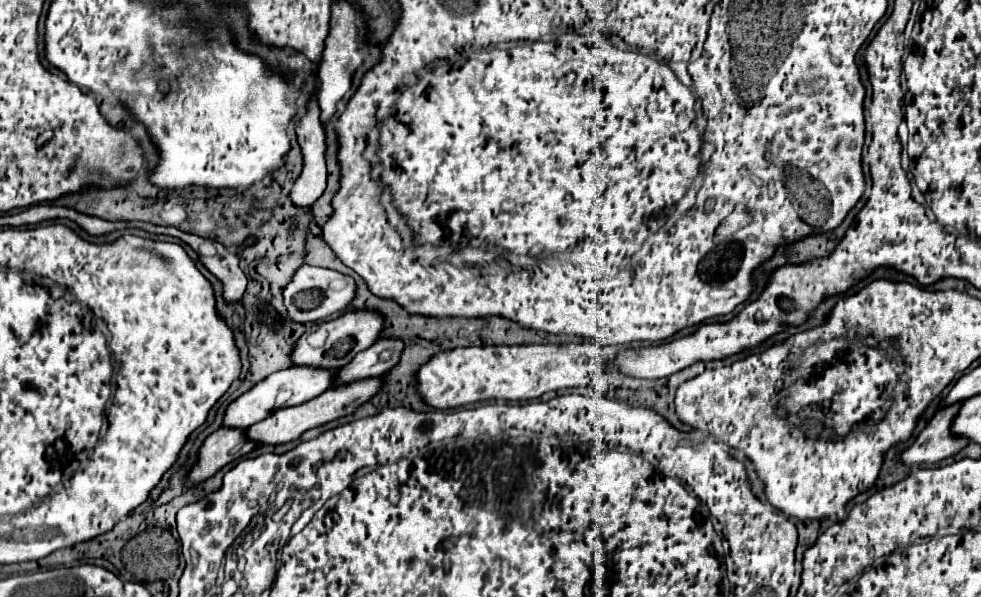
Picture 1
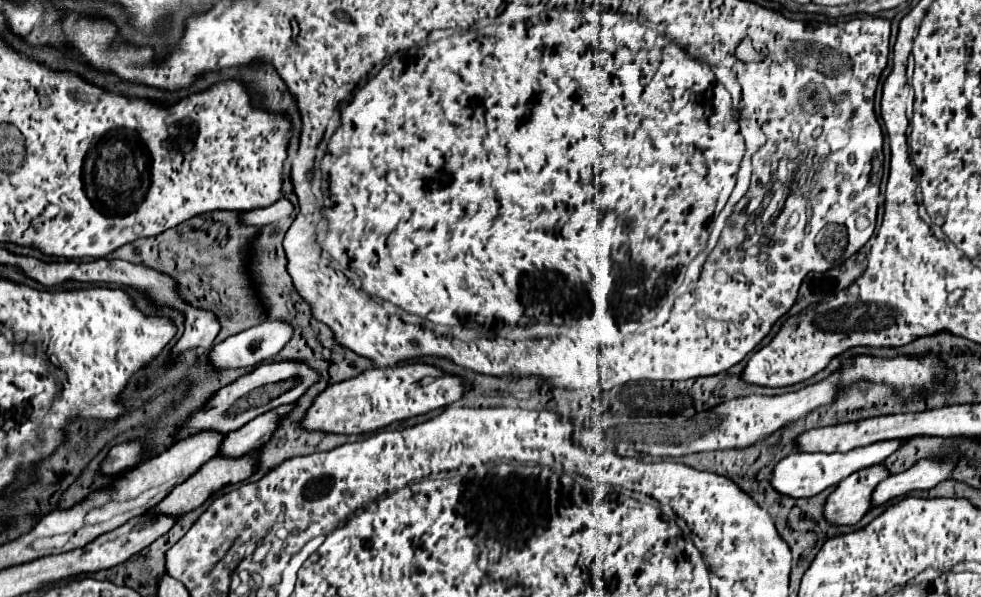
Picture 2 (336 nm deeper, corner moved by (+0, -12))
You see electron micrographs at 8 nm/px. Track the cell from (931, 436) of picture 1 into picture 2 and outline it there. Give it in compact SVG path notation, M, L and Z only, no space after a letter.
M872 465L846 477L826 499L822 511L826 523L856 525L868 511L870 493L874 491L874 485L878 485L888 475L890 473L886 473L884 465Z

